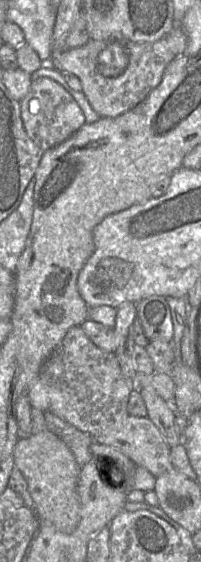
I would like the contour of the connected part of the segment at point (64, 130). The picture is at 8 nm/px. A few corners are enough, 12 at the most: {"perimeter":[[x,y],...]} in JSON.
{"perimeter":[[47,77],[20,101],[42,151],[85,124],[73,97]]}

